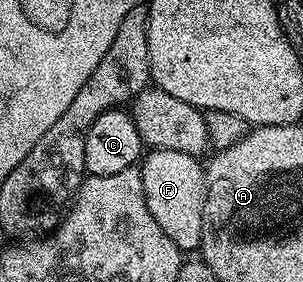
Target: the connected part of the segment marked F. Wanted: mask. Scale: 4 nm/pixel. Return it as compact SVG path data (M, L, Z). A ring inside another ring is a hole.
M152 149L139 166L142 175L146 205L154 223L174 239L181 251L199 250L204 240L204 204L208 202L206 169L197 158L182 151Z

